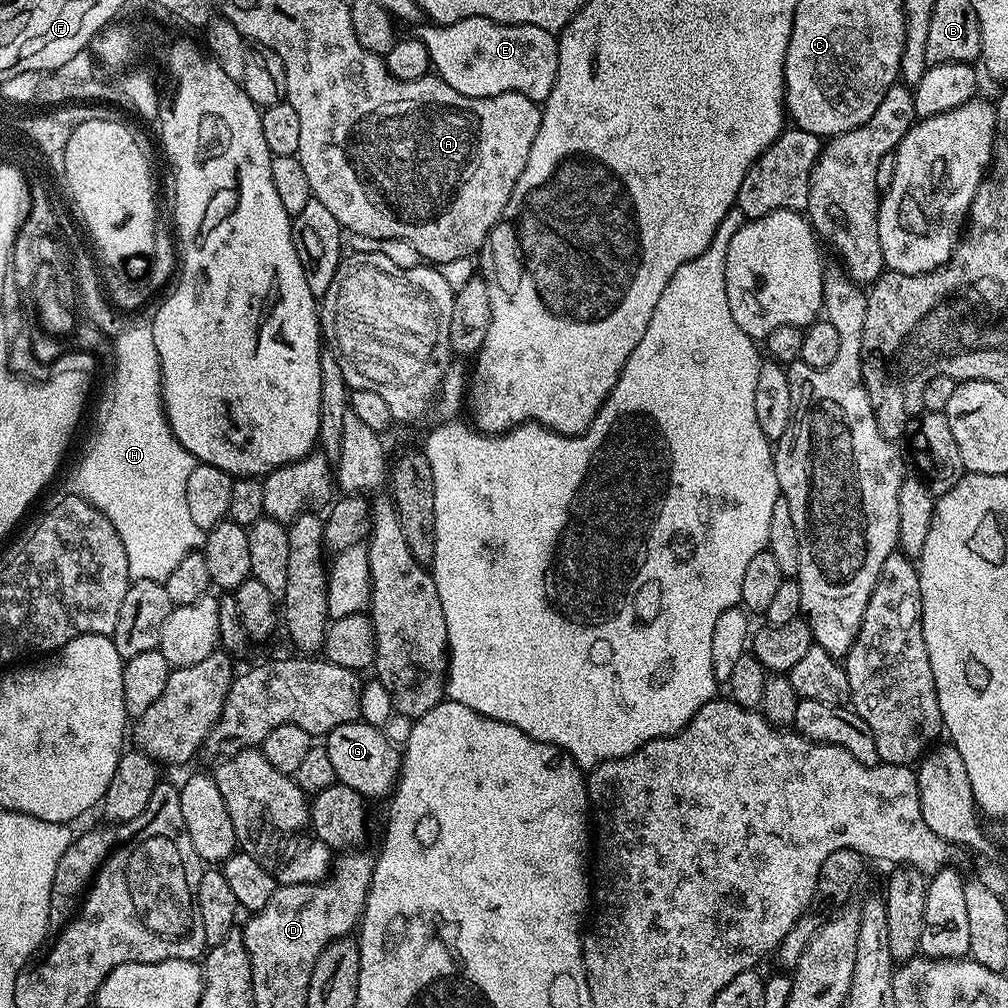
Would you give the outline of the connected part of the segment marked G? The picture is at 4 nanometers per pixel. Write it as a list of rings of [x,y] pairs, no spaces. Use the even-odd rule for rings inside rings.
[[[355,720],[338,726],[326,737],[326,747],[330,754],[330,763],[334,765],[334,774],[339,783],[350,786],[362,797],[387,797],[395,789],[400,778],[401,749],[388,741],[388,736],[377,725],[365,724]]]

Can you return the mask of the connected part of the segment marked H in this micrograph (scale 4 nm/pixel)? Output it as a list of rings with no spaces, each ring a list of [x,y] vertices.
[[[131,327],[120,338],[119,367],[116,389],[110,393],[112,405],[108,417],[96,436],[96,441],[88,448],[80,469],[76,472],[75,491],[84,500],[98,509],[114,526],[122,546],[126,550],[128,574],[132,580],[158,580],[163,582],[172,571],[186,558],[186,554],[203,549],[205,529],[194,526],[186,503],[186,482],[198,463],[174,438],[168,420],[164,416],[164,403],[160,389],[160,363],[158,350],[154,347],[154,334],[146,328]]]

